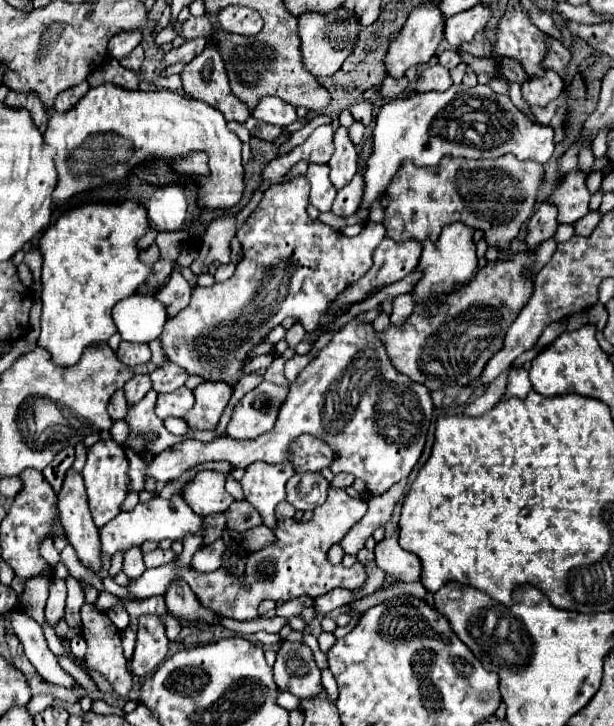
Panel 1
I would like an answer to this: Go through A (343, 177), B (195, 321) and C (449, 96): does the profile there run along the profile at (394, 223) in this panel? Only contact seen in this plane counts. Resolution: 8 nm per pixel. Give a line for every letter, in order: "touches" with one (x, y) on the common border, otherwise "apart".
A: apart
B: touches (384, 229)
C: touches (463, 158)

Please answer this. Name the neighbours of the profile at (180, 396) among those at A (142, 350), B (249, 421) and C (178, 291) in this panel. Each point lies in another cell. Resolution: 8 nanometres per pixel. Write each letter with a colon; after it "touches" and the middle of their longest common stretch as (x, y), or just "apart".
A: apart
B: apart
C: apart

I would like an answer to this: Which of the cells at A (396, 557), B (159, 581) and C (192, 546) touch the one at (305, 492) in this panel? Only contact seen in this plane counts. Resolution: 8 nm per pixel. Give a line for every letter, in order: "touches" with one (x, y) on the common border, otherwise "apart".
A: apart
B: touches (325, 499)
C: apart

